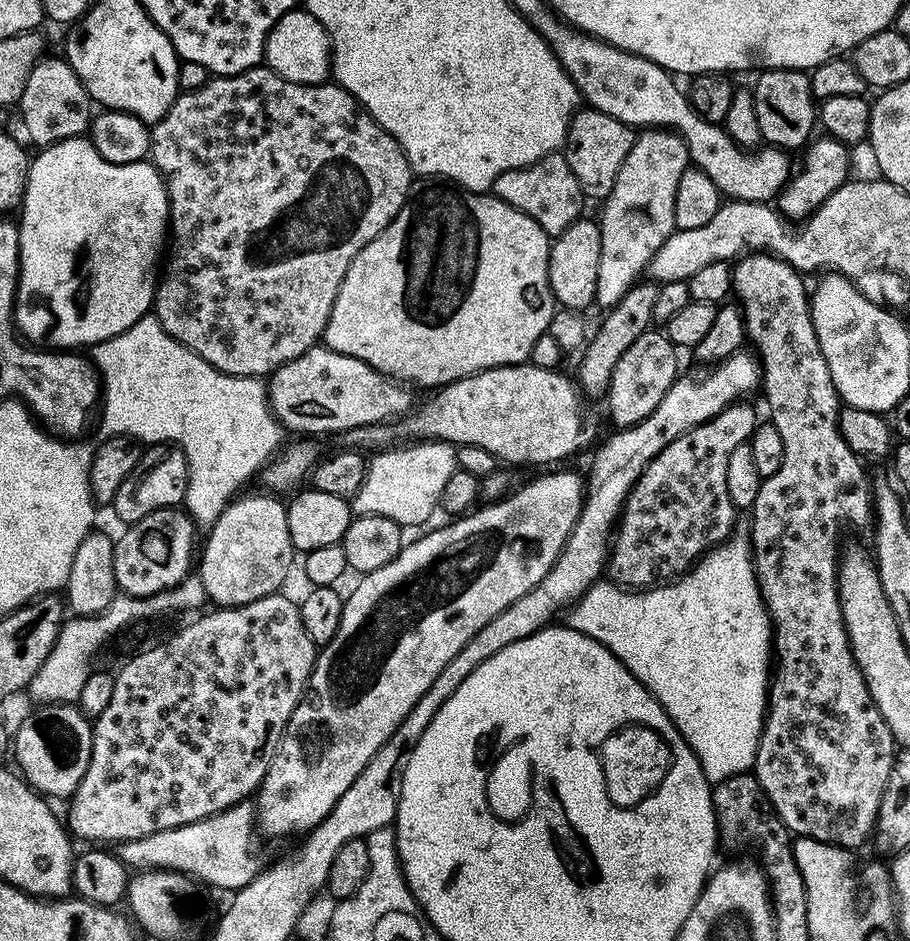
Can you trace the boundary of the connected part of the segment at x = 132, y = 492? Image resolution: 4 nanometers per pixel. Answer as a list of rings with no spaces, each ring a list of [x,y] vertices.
[[[153,444],[141,451],[139,462],[134,466],[130,478],[122,482],[118,494],[114,494],[110,508],[111,511],[116,511],[121,525],[137,524],[146,518],[146,514],[154,514],[154,510],[183,505],[187,489],[188,463],[184,451],[175,444]]]

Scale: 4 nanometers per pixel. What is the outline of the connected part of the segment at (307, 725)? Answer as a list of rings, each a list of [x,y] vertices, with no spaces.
[[[556,470],[545,471],[548,472],[545,476],[530,481],[513,496],[506,497],[507,495],[505,495],[495,502],[488,502],[492,504],[486,505],[485,508],[477,507],[475,510],[453,519],[448,522],[452,524],[438,529],[437,532],[428,532],[425,536],[418,537],[413,544],[412,541],[405,543],[398,555],[390,562],[386,562],[386,566],[382,566],[382,570],[365,572],[357,579],[360,581],[357,582],[356,589],[350,594],[347,593],[344,601],[342,622],[338,622],[338,634],[334,634],[334,638],[330,638],[330,642],[319,649],[316,664],[308,679],[308,687],[303,698],[298,702],[294,714],[290,714],[290,722],[286,726],[278,750],[266,770],[266,778],[259,786],[258,795],[254,800],[254,820],[259,831],[261,828],[268,836],[292,836],[295,832],[307,834],[317,824],[321,824],[326,818],[326,814],[330,814],[330,810],[338,802],[338,798],[342,794],[346,794],[346,790],[350,790],[354,778],[358,778],[358,774],[362,774],[366,762],[370,762],[370,758],[374,758],[378,749],[392,737],[394,730],[398,730],[402,718],[406,718],[406,714],[410,714],[410,710],[414,710],[414,702],[418,702],[418,698],[422,698],[422,694],[426,694],[426,690],[430,690],[430,682],[434,682],[434,678],[438,678],[438,674],[442,674],[446,662],[450,662],[450,658],[454,658],[454,654],[458,654],[458,650],[462,650],[462,646],[466,646],[466,642],[470,642],[470,638],[474,638],[474,634],[478,634],[478,630],[482,630],[482,626],[486,626],[486,622],[498,618],[498,614],[502,614],[502,610],[506,610],[511,604],[518,602],[518,598],[522,598],[522,594],[534,590],[534,586],[538,586],[538,582],[542,582],[542,578],[546,578],[546,574],[554,566],[556,559],[560,557],[560,552],[564,549],[565,542],[568,541],[568,535],[572,533],[576,519],[580,516],[580,508],[584,505],[586,491],[586,480],[581,473],[579,476],[576,472],[552,471]]]

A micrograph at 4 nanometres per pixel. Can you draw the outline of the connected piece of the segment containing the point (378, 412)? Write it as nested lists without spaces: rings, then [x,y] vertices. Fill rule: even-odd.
[[[317,346],[276,369],[267,381],[268,402],[285,429],[292,432],[343,434],[403,417],[413,407],[405,385],[384,376],[366,362]]]

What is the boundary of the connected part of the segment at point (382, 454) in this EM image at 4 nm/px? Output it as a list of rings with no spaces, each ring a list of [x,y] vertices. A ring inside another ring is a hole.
[[[445,440],[408,442],[405,445],[405,448],[392,446],[387,450],[377,451],[373,455],[376,457],[367,461],[364,484],[357,496],[352,497],[350,501],[356,516],[385,516],[396,524],[407,526],[407,524],[424,524],[431,518],[432,511],[434,513],[437,511],[446,481],[450,479],[450,474],[458,470],[457,449],[447,444]]]

